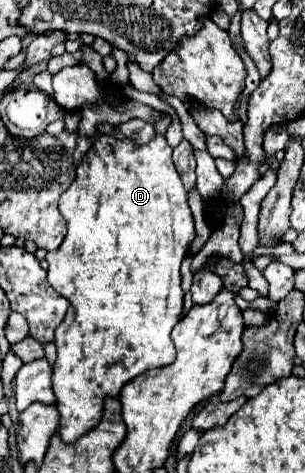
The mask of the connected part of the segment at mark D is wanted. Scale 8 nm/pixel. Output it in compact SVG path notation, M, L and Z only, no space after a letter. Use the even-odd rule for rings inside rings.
M78 63L78 65L72 65L72 67L64 67L62 71L58 71L54 75L54 99L56 103L68 111L68 113L78 113L80 115L80 125L78 125L78 135L80 137L94 137L94 145L98 147L92 147L88 149L88 153L84 155L80 167L76 169L76 179L72 181L72 185L60 195L60 213L62 217L66 219L66 225L68 225L68 233L62 241L62 245L54 251L50 251L46 255L46 261L48 261L48 283L54 287L54 291L58 291L60 295L64 295L68 301L70 301L70 307L68 307L68 313L64 317L64 321L58 325L56 329L56 347L58 347L58 359L54 363L54 375L52 375L52 385L54 385L54 395L56 395L56 405L60 409L60 435L62 435L62 441L64 443L72 443L76 441L80 435L84 435L86 431L90 431L94 425L98 425L100 421L100 415L102 415L102 403L104 403L104 397L110 395L110 397L118 397L120 389L130 381L134 379L136 375L148 371L148 369L156 369L156 367L164 367L164 365L170 365L176 357L176 351L174 351L174 343L170 339L170 331L174 329L174 325L180 321L180 315L182 315L182 299L184 299L184 291L180 287L180 263L186 255L186 247L188 243L194 239L194 217L192 217L192 211L188 207L188 193L186 189L182 187L182 179L172 163L172 147L166 143L166 137L156 133L152 141L148 141L144 147L136 147L136 143L132 143L132 139L114 139L110 135L100 135L100 123L108 123L112 127L118 127L120 123L124 121L130 121L130 119L144 119L146 123L156 123L160 121L164 115L156 109L152 109L150 105L144 105L144 103L138 103L138 101L132 101L132 99L126 99L126 97L120 97L116 105L110 103L110 95L106 91L106 85L100 81L98 83L98 77L96 73L84 65L84 63Z

